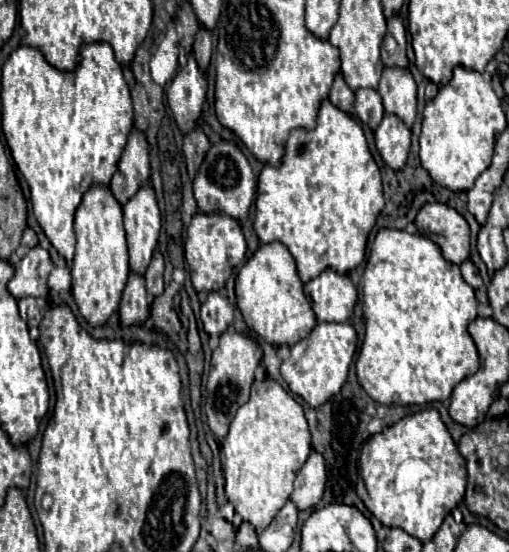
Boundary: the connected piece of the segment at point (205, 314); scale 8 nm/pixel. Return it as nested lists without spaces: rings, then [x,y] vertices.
[[[208,292],[204,304],[202,304],[202,312],[200,312],[204,330],[210,336],[218,336],[222,334],[222,330],[228,330],[234,318],[234,308],[228,302],[228,298],[220,296],[218,292]]]

